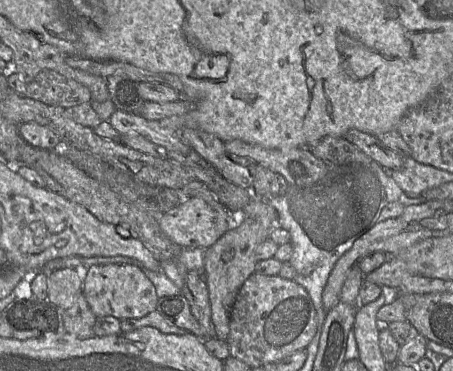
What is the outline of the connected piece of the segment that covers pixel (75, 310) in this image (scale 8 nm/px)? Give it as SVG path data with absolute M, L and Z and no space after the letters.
M83 294L79 295L73 305L62 313L65 331L79 339L96 336L94 334L96 318Z

